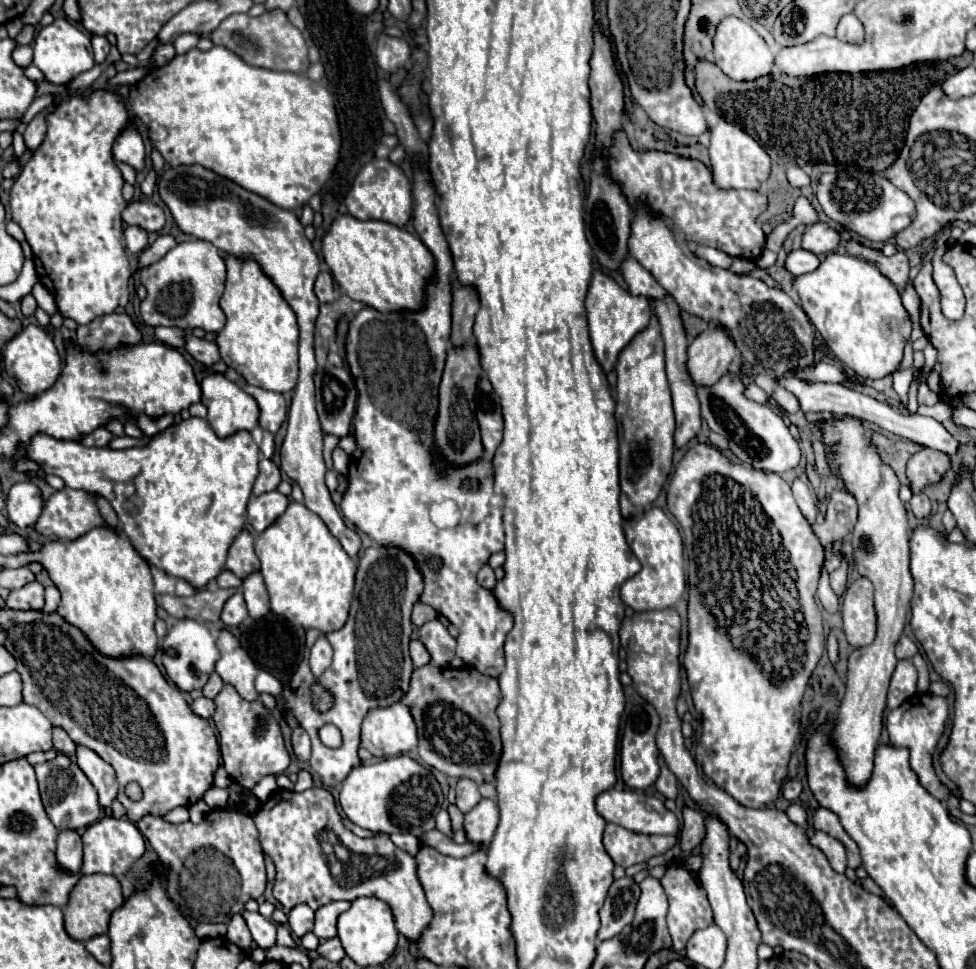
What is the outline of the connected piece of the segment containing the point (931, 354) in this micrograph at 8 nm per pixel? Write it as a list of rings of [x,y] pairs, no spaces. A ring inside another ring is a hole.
[[[927,344],[923,352],[925,352],[925,368],[923,368],[925,376],[923,376],[923,382],[925,382],[925,380],[927,380],[927,374],[933,370],[933,364],[935,364],[935,360],[937,360],[937,352],[935,352],[935,348],[933,348],[931,344]]]

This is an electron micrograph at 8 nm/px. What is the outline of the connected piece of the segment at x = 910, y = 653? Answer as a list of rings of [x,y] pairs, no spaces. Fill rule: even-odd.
[[[901,636],[899,644],[897,644],[895,654],[897,654],[897,658],[899,658],[899,660],[903,660],[903,658],[913,658],[913,656],[917,654],[917,646],[915,646],[915,642],[913,642],[911,638]]]

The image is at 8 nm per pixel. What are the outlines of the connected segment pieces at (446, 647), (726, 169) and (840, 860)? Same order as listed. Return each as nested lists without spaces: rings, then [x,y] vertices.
[[[431,620],[419,628],[419,640],[431,654],[431,662],[447,668],[455,658],[455,638],[439,620]]]
[[[721,120],[715,128],[711,128],[711,146],[709,146],[709,158],[711,158],[711,172],[713,172],[713,184],[723,190],[759,190],[759,186],[769,178],[771,174],[771,158],[769,154],[739,126],[729,124]]]
[[[815,830],[815,834],[811,836],[811,844],[815,844],[817,848],[823,850],[823,854],[827,856],[827,860],[829,860],[829,864],[831,864],[831,868],[835,872],[841,872],[841,874],[845,872],[845,868],[847,868],[847,854],[845,854],[845,846],[837,838],[829,836],[827,832]]]

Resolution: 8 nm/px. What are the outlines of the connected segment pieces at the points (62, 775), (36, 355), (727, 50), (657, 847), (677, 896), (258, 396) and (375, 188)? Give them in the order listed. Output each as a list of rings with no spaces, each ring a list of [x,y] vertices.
[[[59,752],[53,760],[37,764],[35,772],[37,772],[37,780],[39,780],[43,806],[49,814],[51,822],[57,826],[57,830],[63,830],[63,828],[81,830],[99,820],[101,806],[97,802],[97,792],[93,788],[93,784],[89,782],[89,778],[83,774],[83,770],[77,766],[77,762],[71,760],[71,756]]]
[[[35,324],[25,326],[15,338],[11,338],[5,344],[3,358],[5,358],[7,374],[17,382],[17,386],[25,394],[31,394],[31,396],[37,396],[37,394],[49,390],[61,374],[61,356],[57,352],[51,336],[41,326],[35,326]]]
[[[727,16],[717,24],[717,32],[713,36],[713,58],[715,64],[733,80],[755,80],[771,74],[775,68],[775,56],[765,40],[745,20],[735,16]]]
[[[607,824],[603,832],[603,844],[611,860],[623,868],[629,868],[639,862],[647,862],[649,858],[663,854],[671,846],[675,846],[673,836],[647,836],[631,832],[617,824]]]
[[[677,864],[669,866],[665,876],[661,878],[661,884],[665,888],[665,894],[669,898],[669,914],[667,914],[667,926],[669,926],[669,932],[671,932],[671,938],[673,938],[673,948],[675,950],[683,950],[687,940],[691,938],[691,934],[695,930],[701,930],[705,926],[709,926],[713,922],[713,912],[711,912],[711,906],[709,906],[709,900],[707,900],[707,894],[703,890],[703,886],[699,884],[697,876],[693,876],[691,872],[679,868]]]
[[[229,370],[227,376],[237,382],[247,394],[251,394],[257,404],[259,404],[259,426],[263,430],[269,430],[269,432],[277,432],[279,426],[283,424],[283,420],[287,418],[287,402],[283,398],[283,394],[279,392],[269,392],[269,390],[263,390],[263,388],[257,388],[257,386],[251,386],[245,382],[245,378],[241,374],[237,374],[235,370]]]
[[[375,158],[369,162],[357,176],[345,198],[347,212],[357,220],[383,220],[403,228],[413,214],[413,198],[411,198],[411,182],[403,174],[403,170],[389,160]]]

